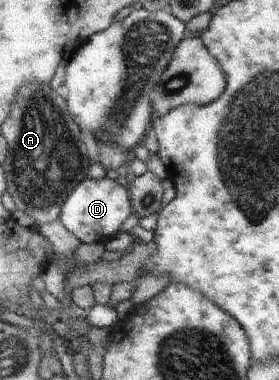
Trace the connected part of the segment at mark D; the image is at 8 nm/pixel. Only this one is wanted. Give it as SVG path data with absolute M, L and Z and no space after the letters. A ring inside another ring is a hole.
M106 177L99 180L85 178L65 199L58 218L79 243L100 243L108 237L116 237L116 233L120 231L120 225L126 221L126 217L132 211L130 200L131 197L128 197L126 189L120 187L116 180Z

